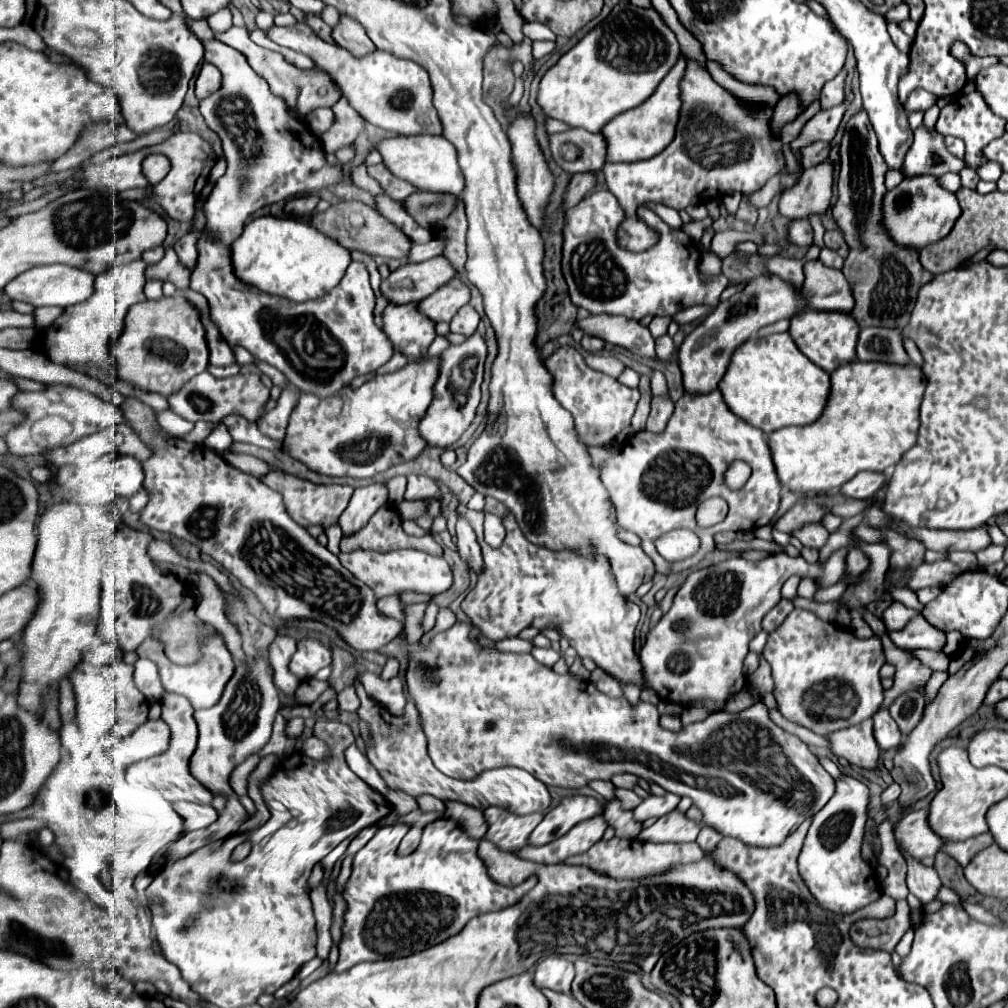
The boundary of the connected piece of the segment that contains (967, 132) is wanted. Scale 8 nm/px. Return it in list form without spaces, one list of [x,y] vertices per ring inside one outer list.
[[[968,93],[968,97],[960,97],[958,101],[954,103],[948,103],[946,107],[942,107],[940,111],[940,117],[938,117],[938,123],[936,123],[936,129],[942,133],[942,135],[954,135],[954,137],[960,137],[964,139],[966,143],[966,163],[976,169],[984,157],[982,157],[982,149],[996,137],[1002,137],[1004,135],[1004,125],[1006,121],[996,117],[986,101],[980,97],[980,93]]]

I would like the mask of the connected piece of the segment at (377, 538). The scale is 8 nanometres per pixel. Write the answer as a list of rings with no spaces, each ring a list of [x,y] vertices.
[[[392,503],[382,505],[366,527],[358,533],[344,537],[340,543],[340,551],[356,551],[356,549],[372,549],[372,551],[392,551],[392,549],[418,549],[430,555],[440,557],[440,545],[430,537],[410,537],[404,533],[400,525],[400,515],[396,513]]]

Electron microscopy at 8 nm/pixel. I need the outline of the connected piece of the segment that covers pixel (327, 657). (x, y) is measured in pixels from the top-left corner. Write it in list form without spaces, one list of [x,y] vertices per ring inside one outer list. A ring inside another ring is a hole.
[[[304,639],[298,643],[296,653],[290,661],[290,671],[300,679],[310,679],[318,673],[318,669],[328,667],[332,663],[332,653],[316,639]]]

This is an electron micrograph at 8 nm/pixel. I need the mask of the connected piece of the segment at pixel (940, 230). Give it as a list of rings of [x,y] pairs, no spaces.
[[[920,175],[920,177],[904,177],[904,181],[894,187],[892,191],[886,193],[884,197],[884,205],[882,205],[882,225],[886,227],[888,235],[892,237],[892,241],[896,241],[898,245],[904,245],[904,247],[926,247],[930,243],[936,243],[940,241],[942,237],[946,237],[950,233],[950,229],[954,227],[956,219],[960,217],[960,205],[956,201],[956,193],[950,193],[946,191],[940,183],[938,183],[938,177],[932,177],[932,175]]]

